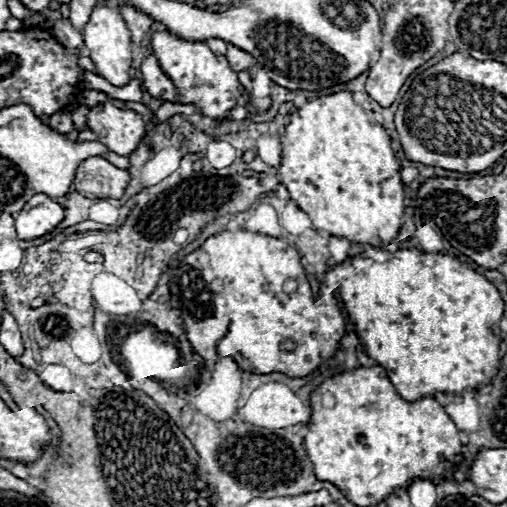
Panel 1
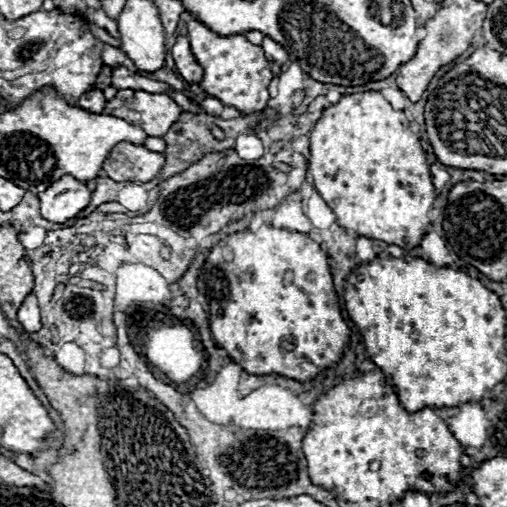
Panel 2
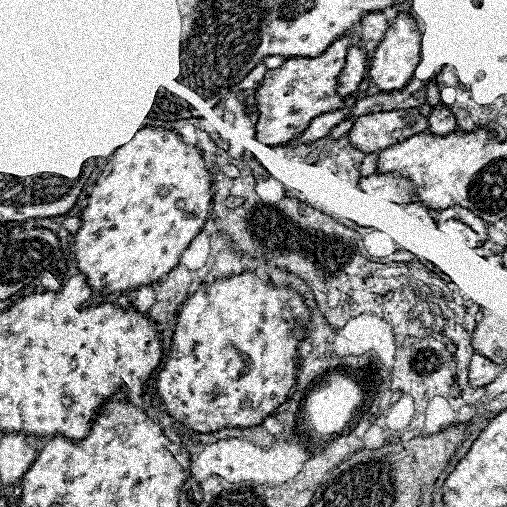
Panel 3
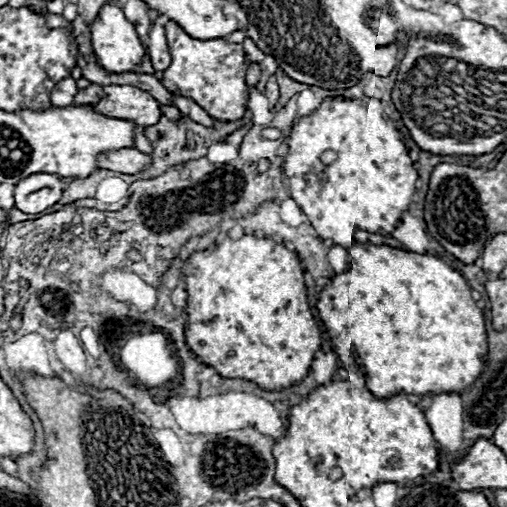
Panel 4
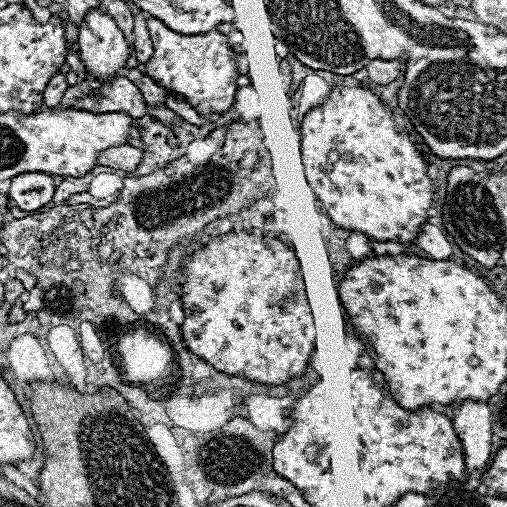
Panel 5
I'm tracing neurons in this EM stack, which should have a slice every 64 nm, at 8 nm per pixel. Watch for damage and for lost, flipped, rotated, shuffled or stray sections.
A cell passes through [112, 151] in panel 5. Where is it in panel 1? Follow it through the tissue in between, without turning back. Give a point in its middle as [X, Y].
[96, 179]

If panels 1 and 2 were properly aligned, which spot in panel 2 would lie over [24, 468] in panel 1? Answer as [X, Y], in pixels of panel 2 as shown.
[17, 453]

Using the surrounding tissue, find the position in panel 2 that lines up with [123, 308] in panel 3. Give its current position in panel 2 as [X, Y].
[390, 266]

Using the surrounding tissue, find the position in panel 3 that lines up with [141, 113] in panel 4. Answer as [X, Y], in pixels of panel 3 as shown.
[362, 140]

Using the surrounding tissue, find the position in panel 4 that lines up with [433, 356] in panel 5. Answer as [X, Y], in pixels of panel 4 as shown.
[411, 352]

